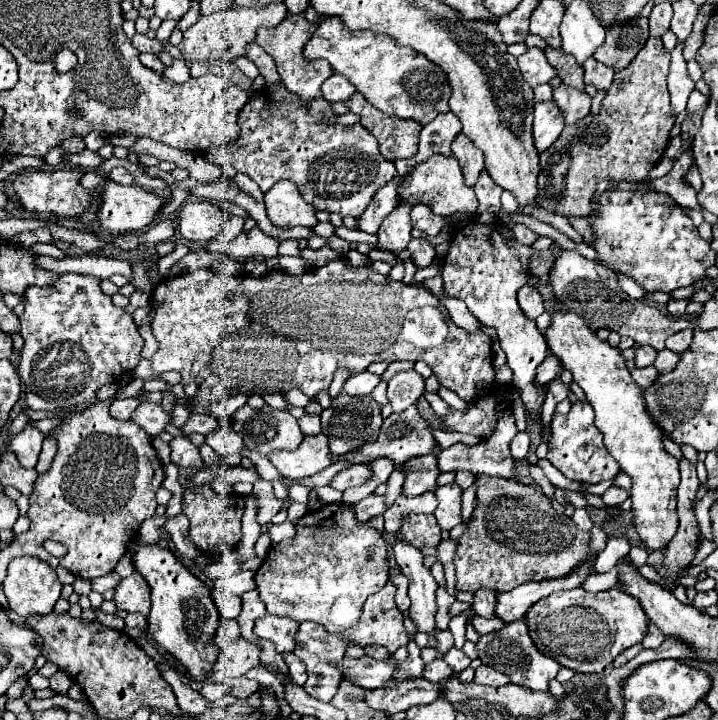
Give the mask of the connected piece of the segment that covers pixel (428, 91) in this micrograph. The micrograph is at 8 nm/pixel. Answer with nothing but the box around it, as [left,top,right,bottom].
[304,17,450,123]

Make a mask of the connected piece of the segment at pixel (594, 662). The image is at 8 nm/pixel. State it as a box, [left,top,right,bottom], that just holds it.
[526,587,648,673]

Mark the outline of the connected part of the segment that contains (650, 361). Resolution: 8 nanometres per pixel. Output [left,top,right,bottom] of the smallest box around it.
[634,345,658,367]

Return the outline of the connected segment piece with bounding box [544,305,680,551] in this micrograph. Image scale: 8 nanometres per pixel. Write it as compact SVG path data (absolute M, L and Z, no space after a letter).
M564 305L562 313L552 315L552 327L544 333L544 337L554 355L562 359L564 369L572 371L574 381L584 389L588 403L594 407L596 427L604 435L606 449L618 461L620 469L632 477L634 485L630 489L630 499L634 511L634 525L640 539L650 551L668 545L678 527L678 459L666 453L662 443L662 431L650 419L642 389L626 369L622 353L610 347L606 341L600 341L596 333L588 327L588 323L582 321L582 317L578 317L576 313L570 313L570 309L566 309Z

